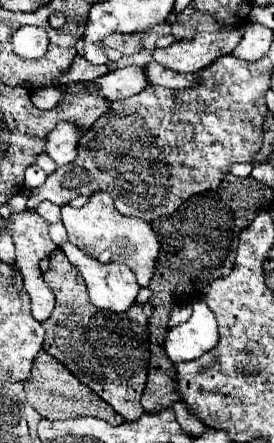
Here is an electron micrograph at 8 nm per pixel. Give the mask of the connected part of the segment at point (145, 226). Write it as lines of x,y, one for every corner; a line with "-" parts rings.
93,193
87,203
79,209
71,205
61,207
61,221
69,233
69,241
97,259
99,263
125,263
133,269
137,275
137,281
141,287
149,285
149,279
155,273
157,255
159,255
159,241
151,227
151,223
145,223
143,219
123,217
117,213
113,199
107,193

